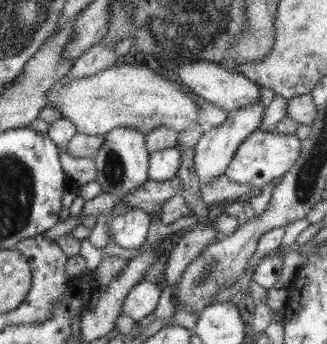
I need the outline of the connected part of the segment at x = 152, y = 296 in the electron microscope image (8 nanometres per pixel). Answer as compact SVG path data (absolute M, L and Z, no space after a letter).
M141 281L123 302L123 317L139 322L156 310L163 288L149 281Z

